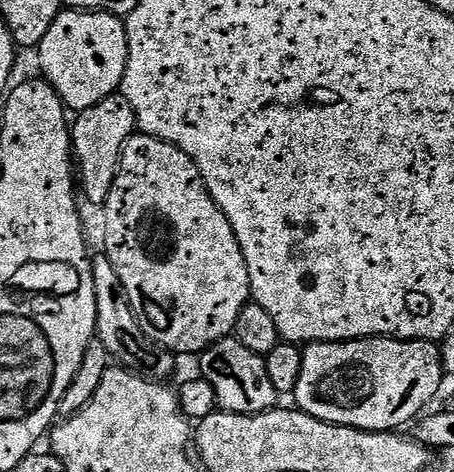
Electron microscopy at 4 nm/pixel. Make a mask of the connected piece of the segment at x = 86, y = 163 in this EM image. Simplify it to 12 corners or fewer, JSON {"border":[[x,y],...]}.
{"border":[[120,93],[76,112],[75,171],[84,202],[104,208],[136,131]]}

